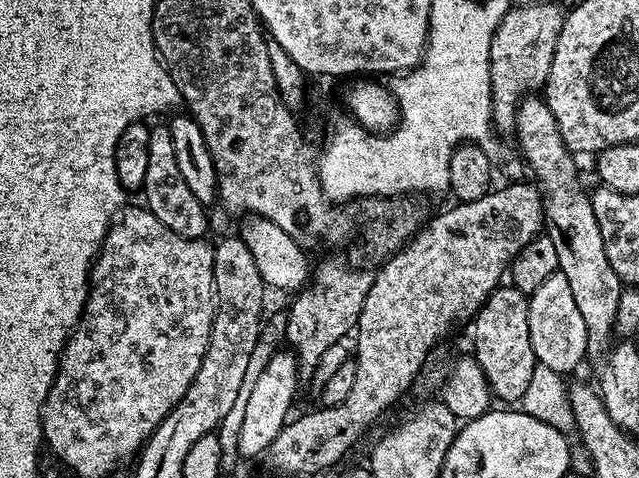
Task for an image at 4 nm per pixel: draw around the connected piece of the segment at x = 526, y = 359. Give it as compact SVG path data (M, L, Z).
M497 286L476 313L475 324L476 329L472 332L472 344L476 347L474 355L478 366L482 366L482 374L486 374L493 397L497 401L520 402L538 363L530 346L528 296L511 286Z

